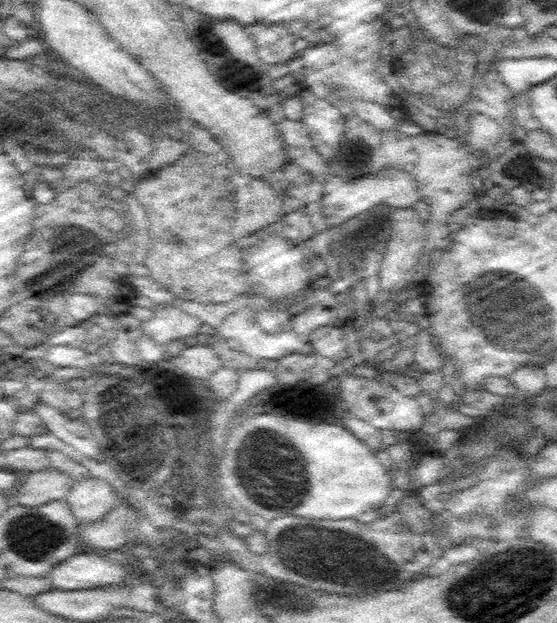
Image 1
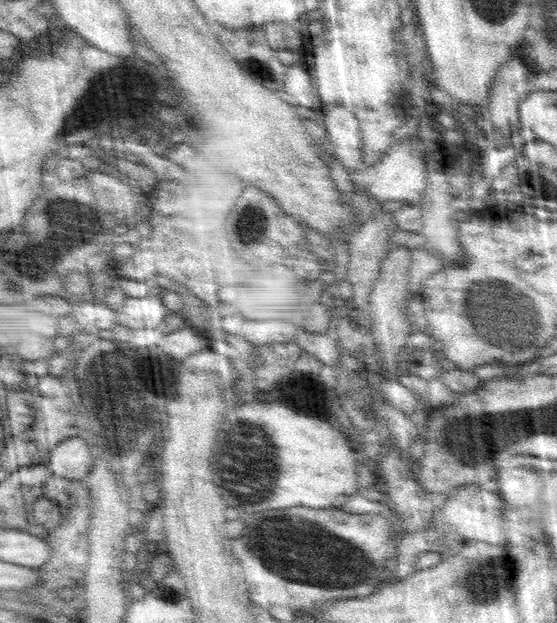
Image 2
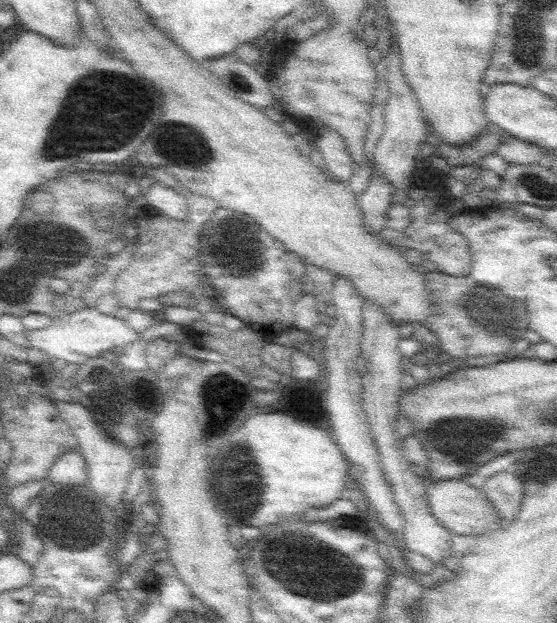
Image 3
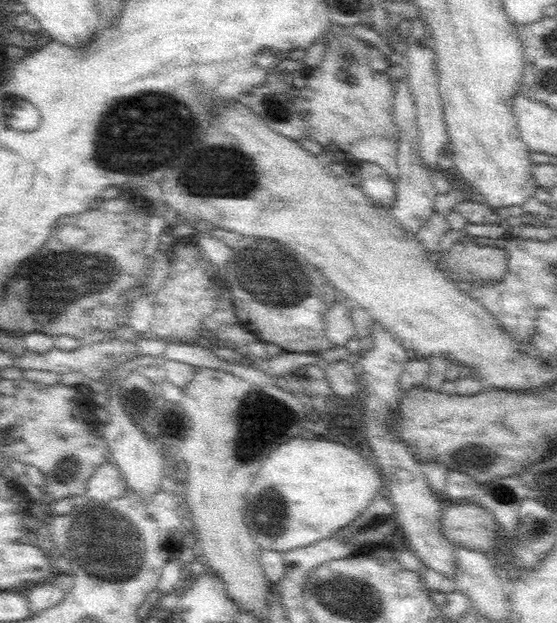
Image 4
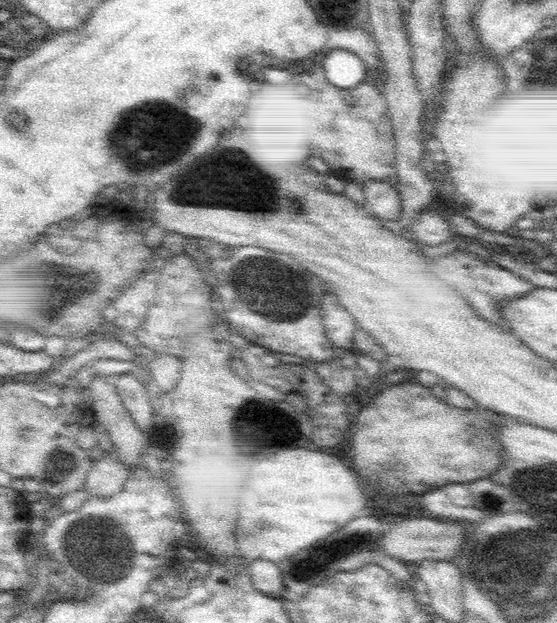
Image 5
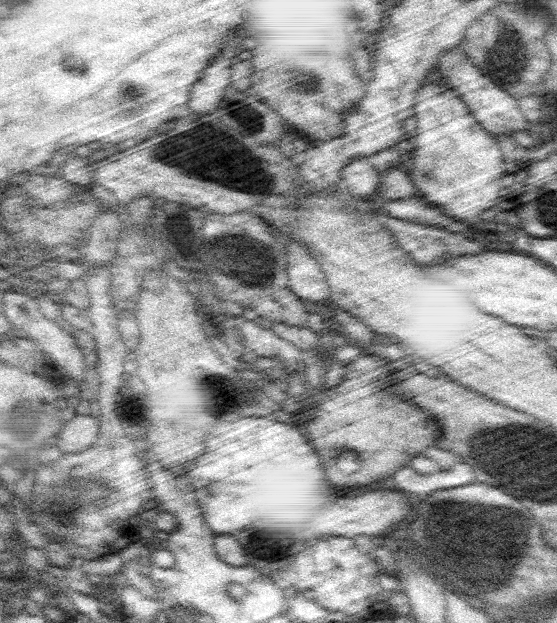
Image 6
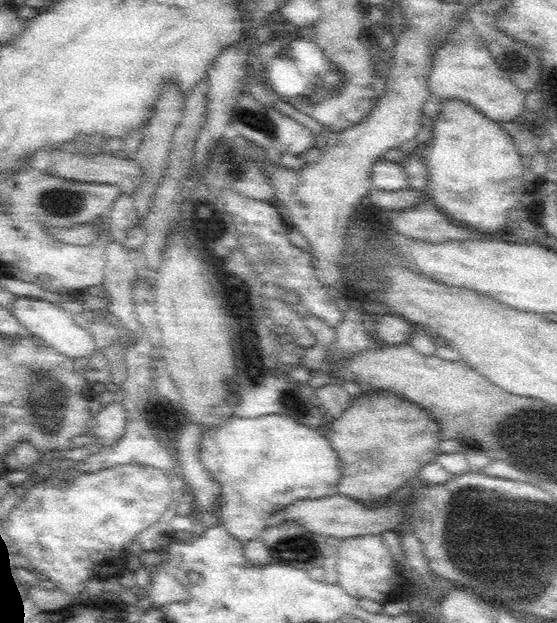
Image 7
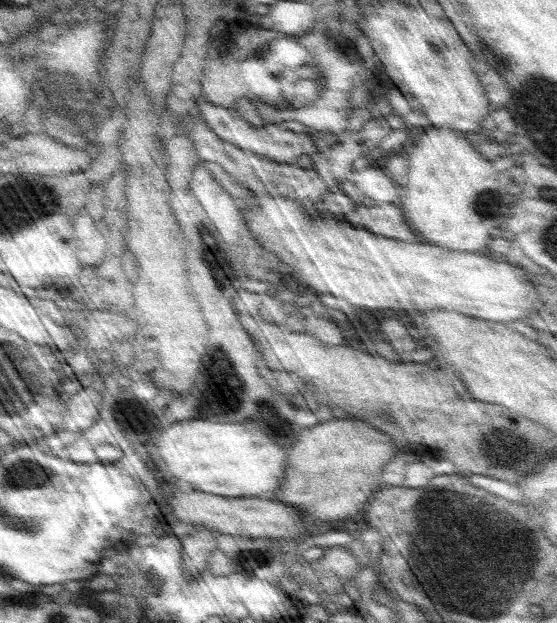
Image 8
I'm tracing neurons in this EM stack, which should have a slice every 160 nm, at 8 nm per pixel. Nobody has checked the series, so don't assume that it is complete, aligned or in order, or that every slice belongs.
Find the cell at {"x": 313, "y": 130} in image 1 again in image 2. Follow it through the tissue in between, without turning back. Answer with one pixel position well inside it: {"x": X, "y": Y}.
{"x": 344, "y": 130}

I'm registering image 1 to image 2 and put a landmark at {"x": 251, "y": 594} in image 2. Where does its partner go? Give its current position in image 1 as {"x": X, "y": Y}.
{"x": 278, "y": 605}

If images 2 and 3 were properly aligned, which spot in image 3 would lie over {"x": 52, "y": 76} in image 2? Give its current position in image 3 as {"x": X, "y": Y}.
{"x": 30, "y": 100}

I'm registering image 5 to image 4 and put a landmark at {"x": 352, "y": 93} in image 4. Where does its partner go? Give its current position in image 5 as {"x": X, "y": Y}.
{"x": 351, "y": 102}

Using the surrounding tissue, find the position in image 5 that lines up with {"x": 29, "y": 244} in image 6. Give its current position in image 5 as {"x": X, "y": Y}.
{"x": 60, "y": 277}

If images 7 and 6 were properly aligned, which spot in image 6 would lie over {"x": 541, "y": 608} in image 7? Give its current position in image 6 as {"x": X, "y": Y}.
{"x": 505, "y": 619}

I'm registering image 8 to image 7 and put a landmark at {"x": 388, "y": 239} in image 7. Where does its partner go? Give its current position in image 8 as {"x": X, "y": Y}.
{"x": 365, "y": 244}

